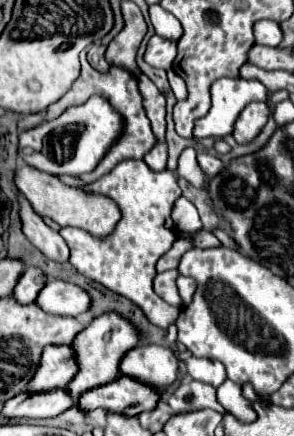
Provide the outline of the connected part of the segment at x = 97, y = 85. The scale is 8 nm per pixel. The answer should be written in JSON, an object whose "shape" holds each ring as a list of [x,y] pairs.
{"shape":[[[85,49],[80,53],[81,74],[79,78],[75,80],[73,88],[61,98],[57,100],[55,104],[51,104],[45,112],[45,120],[55,120],[59,114],[63,114],[67,108],[71,106],[79,106],[83,102],[87,102],[91,96],[103,96],[119,114],[123,114],[125,122],[123,122],[123,134],[119,136],[119,142],[115,142],[115,146],[111,146],[111,150],[103,156],[103,162],[99,162],[99,168],[91,170],[91,174],[79,174],[77,178],[85,180],[85,182],[93,182],[97,178],[101,178],[103,174],[107,174],[117,162],[121,160],[129,160],[129,158],[143,158],[157,142],[157,138],[153,136],[153,130],[149,126],[149,118],[145,116],[145,110],[143,110],[143,100],[141,100],[141,94],[139,94],[139,88],[137,88],[137,78],[127,70],[127,68],[117,68],[117,66],[111,66],[109,72],[99,72],[95,70],[87,60],[87,50]]]}

